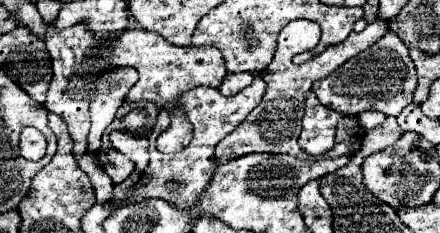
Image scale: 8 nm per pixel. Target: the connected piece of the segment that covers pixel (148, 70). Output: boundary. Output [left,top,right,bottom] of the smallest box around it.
[43,25,227,145]

